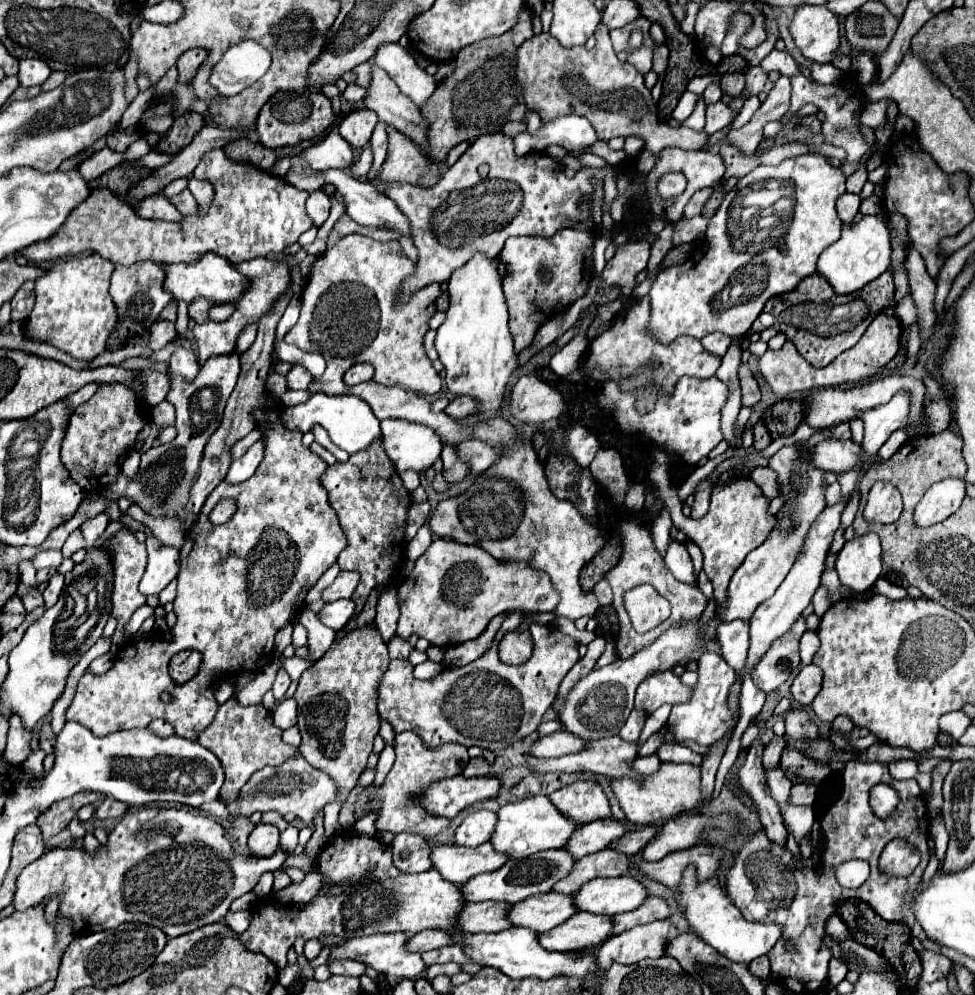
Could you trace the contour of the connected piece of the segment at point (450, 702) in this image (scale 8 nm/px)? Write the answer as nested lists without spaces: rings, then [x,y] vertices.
[[[512,611],[506,617],[506,621],[502,623],[502,627],[498,629],[492,647],[480,659],[476,659],[464,667],[444,667],[442,673],[430,681],[414,679],[410,661],[406,661],[406,659],[390,661],[386,673],[382,675],[382,681],[378,685],[380,717],[388,719],[388,723],[392,725],[392,729],[396,733],[414,731],[428,749],[432,749],[432,747],[436,749],[438,745],[444,745],[444,743],[460,743],[466,747],[476,745],[476,747],[482,747],[488,751],[498,751],[498,749],[506,749],[514,741],[524,739],[526,735],[534,733],[538,729],[538,725],[542,723],[542,715],[554,703],[560,681],[572,669],[572,665],[578,661],[578,645],[572,637],[564,635],[556,627],[532,623],[530,625],[530,635],[534,641],[532,657],[522,665],[506,665],[498,657],[498,643],[502,641],[502,637],[506,633],[516,631],[518,625],[520,625],[520,615],[518,615],[518,611]]]

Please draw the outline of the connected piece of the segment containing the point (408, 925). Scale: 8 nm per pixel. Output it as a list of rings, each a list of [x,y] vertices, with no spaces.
[[[346,831],[338,833],[318,857],[318,871],[328,879],[322,885],[316,899],[308,905],[280,905],[274,909],[274,901],[258,901],[252,909],[252,923],[240,935],[250,951],[264,953],[278,969],[286,965],[286,953],[300,935],[304,941],[320,937],[322,933],[350,937],[396,933],[404,931],[416,935],[422,929],[446,929],[452,935],[462,935],[458,929],[458,913],[466,899],[456,883],[442,879],[436,869],[424,873],[402,873],[392,863],[390,845],[376,837],[352,837]]]

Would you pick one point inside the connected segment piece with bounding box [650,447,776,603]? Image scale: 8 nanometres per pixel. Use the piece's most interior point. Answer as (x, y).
(738, 521)

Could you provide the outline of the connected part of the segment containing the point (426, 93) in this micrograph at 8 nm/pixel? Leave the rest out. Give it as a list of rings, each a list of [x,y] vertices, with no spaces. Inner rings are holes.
[[[386,43],[378,47],[374,63],[382,67],[400,87],[400,91],[406,97],[410,97],[418,107],[422,107],[432,97],[438,85],[434,77],[428,75],[424,69],[420,69],[414,57],[410,57],[408,51],[398,43]]]

